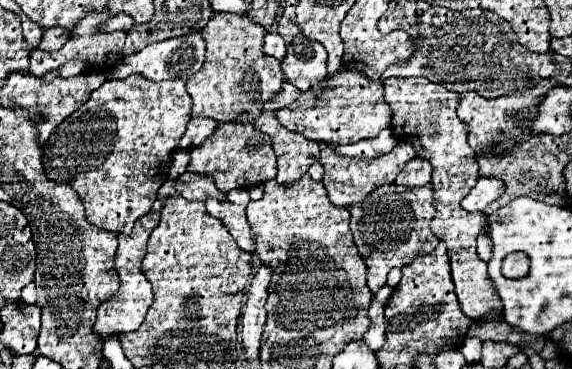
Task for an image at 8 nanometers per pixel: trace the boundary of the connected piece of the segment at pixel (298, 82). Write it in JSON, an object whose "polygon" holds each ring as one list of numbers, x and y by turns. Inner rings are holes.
{"polygon":[[297,34,287,46,287,56,281,62,285,80,299,90,309,90,327,76,325,46]]}

